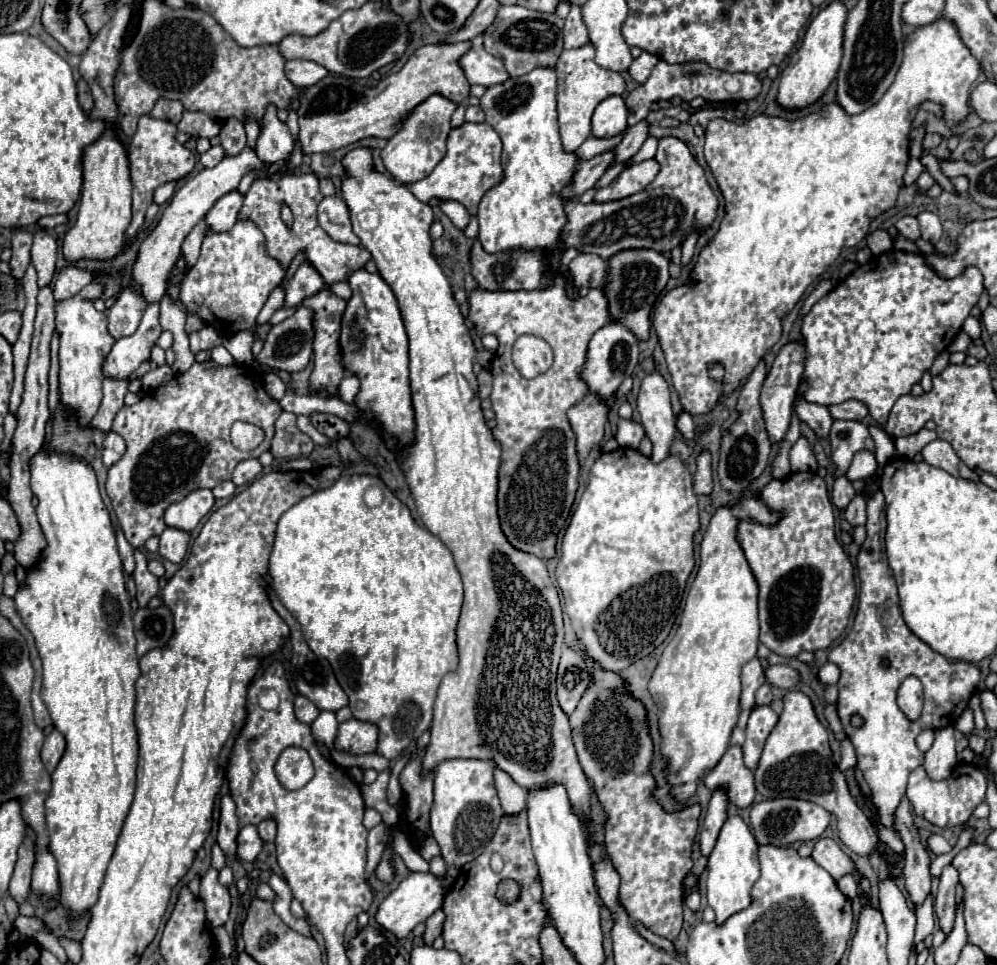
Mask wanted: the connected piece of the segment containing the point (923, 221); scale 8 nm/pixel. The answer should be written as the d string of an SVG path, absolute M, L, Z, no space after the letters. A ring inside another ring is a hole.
M921 212L917 216L917 220L919 220L919 226L921 226L921 238L931 242L931 244L939 242L939 238L941 238L941 220L939 220L939 216L933 214L933 212Z

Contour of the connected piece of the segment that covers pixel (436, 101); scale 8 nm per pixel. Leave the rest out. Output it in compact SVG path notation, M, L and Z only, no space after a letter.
M435 92L407 114L407 118L401 122L403 126L387 140L387 146L381 150L381 160L395 180L399 180L401 184L417 182L429 176L431 170L443 160L445 140L451 130L451 116L457 110L457 106L459 104Z

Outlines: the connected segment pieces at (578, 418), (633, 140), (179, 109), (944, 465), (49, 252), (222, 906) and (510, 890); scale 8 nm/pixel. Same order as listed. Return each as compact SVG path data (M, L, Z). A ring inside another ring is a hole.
M587 394L579 404L567 412L569 424L577 436L577 456L583 464L595 444L603 440L603 426L607 422L607 404L595 394Z
M639 122L637 126L629 128L629 130L625 132L623 142L621 142L621 144L615 148L615 152L613 152L615 160L613 160L611 166L621 164L621 162L627 162L627 160L641 148L641 144L645 142L645 138L647 138L647 122Z
M159 98L155 108L151 110L153 118L161 118L161 120L169 120L171 124L177 124L181 120L183 114L183 106L179 100L167 100L167 98Z
M933 440L929 442L923 450L921 450L921 456L927 464L935 466L935 468L941 468L945 472L949 472L951 476L955 478L965 478L965 480L973 480L973 482L979 482L979 476L967 468L961 458L955 454L955 450L949 446L949 442L945 440Z
M37 230L33 236L31 264L39 274L39 286L47 286L53 278L57 262L57 242L47 230Z
M209 868L207 874L201 878L199 896L207 908L207 926L209 928L223 926L229 918L231 896L229 896L229 890L219 884L215 868Z
M501 880L499 888L497 888L497 898L505 904L513 904L517 902L521 894L521 886L515 882L515 880Z

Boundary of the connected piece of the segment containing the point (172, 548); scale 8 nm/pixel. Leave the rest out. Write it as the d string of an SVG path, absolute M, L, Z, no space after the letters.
M165 528L161 534L161 544L159 544L159 554L173 562L179 564L187 552L189 546L189 534L177 528Z

